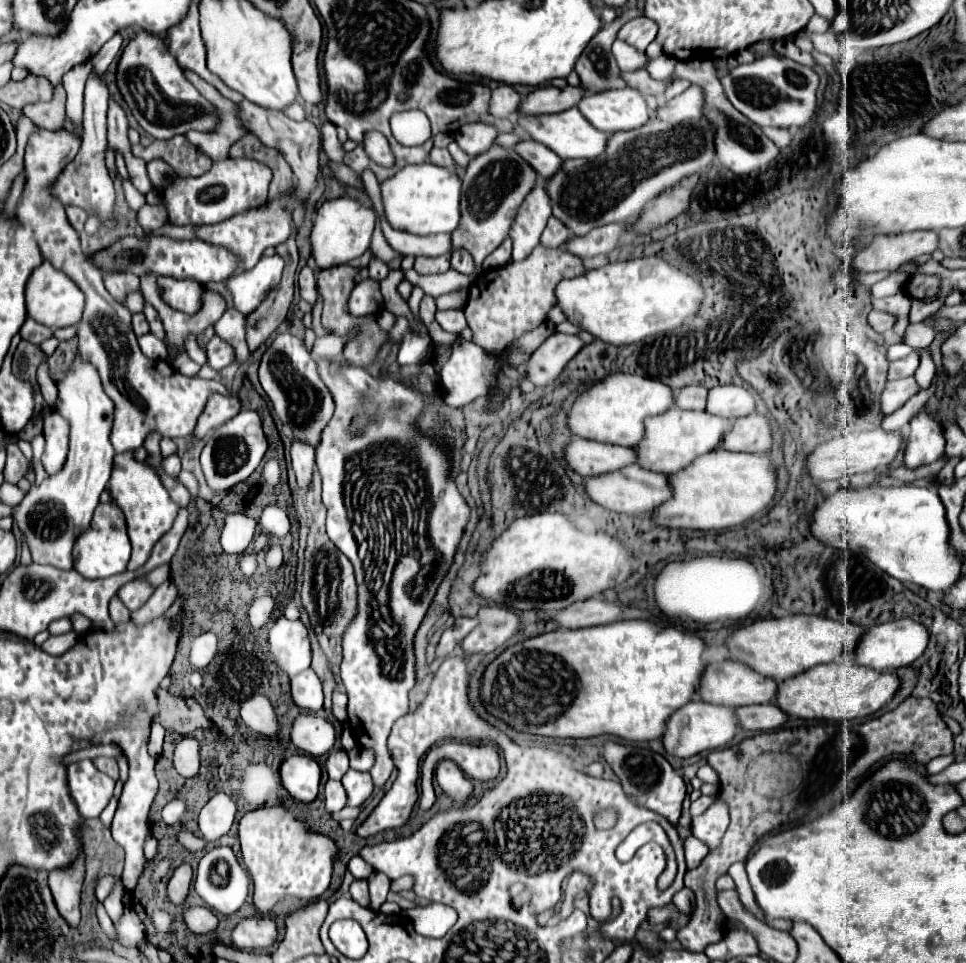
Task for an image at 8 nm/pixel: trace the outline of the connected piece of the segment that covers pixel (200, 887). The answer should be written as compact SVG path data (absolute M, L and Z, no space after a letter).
M208 852L200 860L198 872L196 872L194 890L198 892L198 896L210 908L216 908L216 912L234 914L246 902L248 888L250 888L250 876L238 864L238 860L234 856L234 864L228 864L228 884L226 886L216 886L216 884L212 884L210 874L212 874L212 868L218 862L220 862L220 858L218 858L216 852Z

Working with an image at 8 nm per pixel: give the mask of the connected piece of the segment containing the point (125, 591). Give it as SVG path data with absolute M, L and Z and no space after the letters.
M132 580L132 582L126 582L120 590L118 590L118 598L124 602L124 606L130 610L130 612L134 612L134 610L138 610L148 598L150 598L150 594L154 592L154 588L148 584L148 582L144 582L144 580Z

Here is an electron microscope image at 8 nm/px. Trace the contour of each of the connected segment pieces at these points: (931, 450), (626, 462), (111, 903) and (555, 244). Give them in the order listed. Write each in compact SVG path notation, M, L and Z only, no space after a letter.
M918 414L910 420L910 440L904 464L908 468L936 462L946 452L944 422L932 414Z
M574 438L566 448L566 460L578 474L592 478L638 464L638 452L634 448Z
M119 878L111 894L103 902L106 912L114 924L120 920L120 916L123 913L124 905L122 902L122 896L125 893L126 889L122 883L121 878Z
M556 220L556 224L554 222L546 224L540 244L546 248L564 248L570 238L572 238L572 232L560 220Z

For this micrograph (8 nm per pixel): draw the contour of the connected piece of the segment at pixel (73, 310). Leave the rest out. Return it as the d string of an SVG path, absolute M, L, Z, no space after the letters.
M44 260L28 278L28 284L26 284L28 316L32 316L40 324L50 326L50 328L76 326L78 320L82 318L84 306L86 306L84 292L78 288L78 284L74 284L74 280L70 280L70 276L66 276L62 270L54 268L50 260Z

